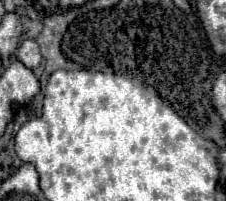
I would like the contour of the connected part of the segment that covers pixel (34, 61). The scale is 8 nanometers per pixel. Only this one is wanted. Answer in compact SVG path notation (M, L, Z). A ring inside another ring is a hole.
M26 39L22 41L18 53L16 53L18 61L22 61L28 69L36 69L42 61L42 55L40 55L40 49L38 49L38 43L32 41L32 39Z

